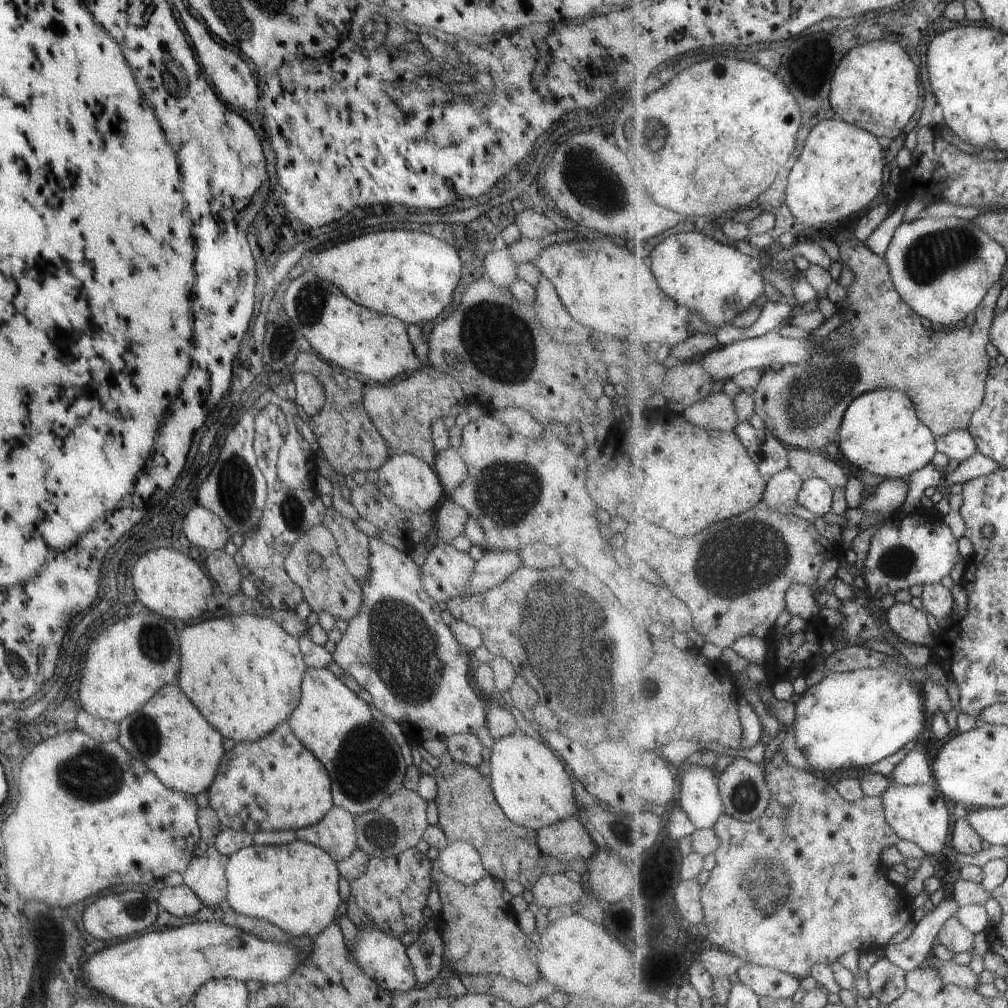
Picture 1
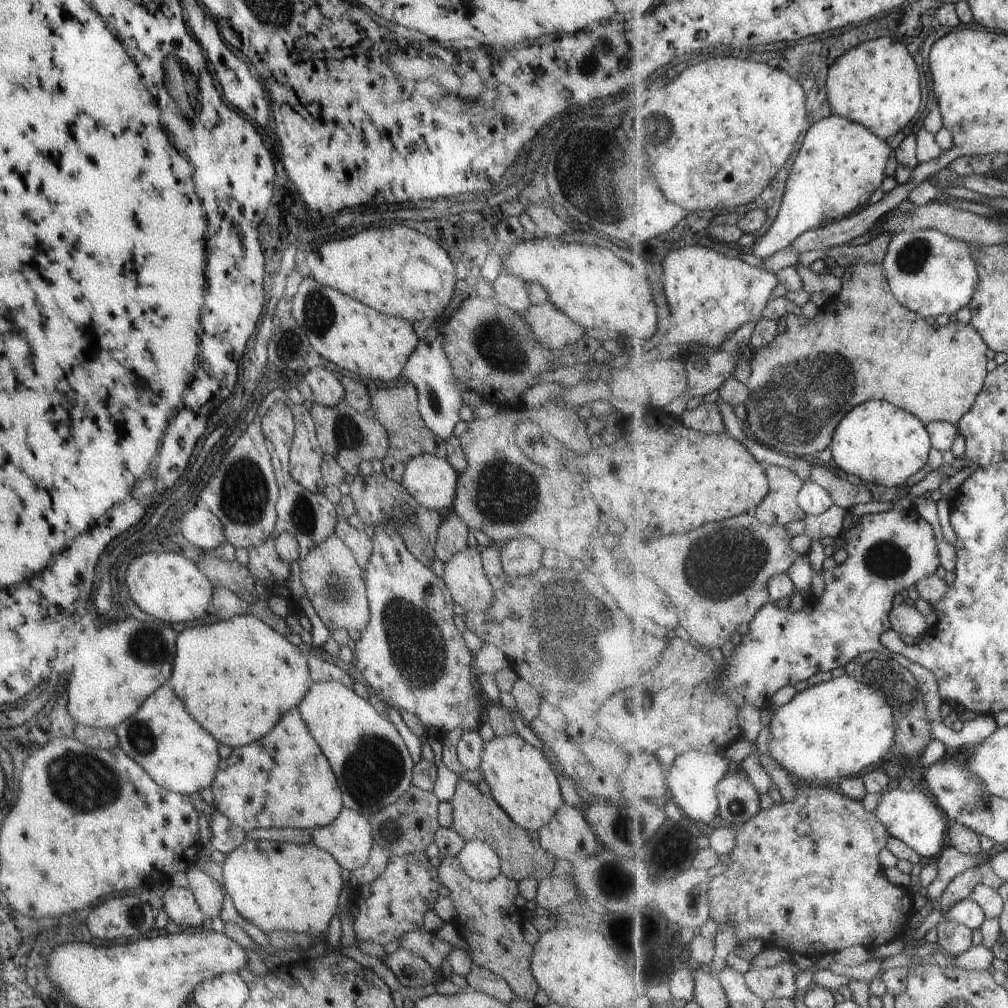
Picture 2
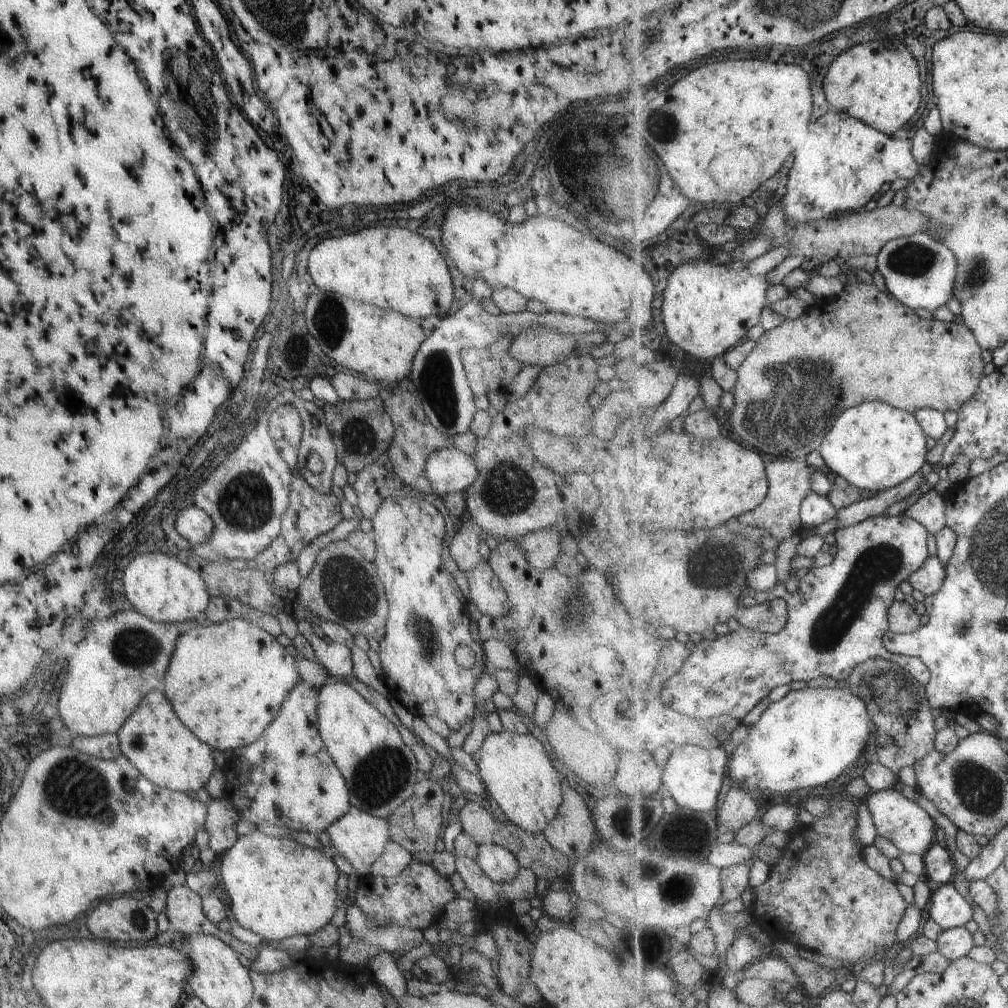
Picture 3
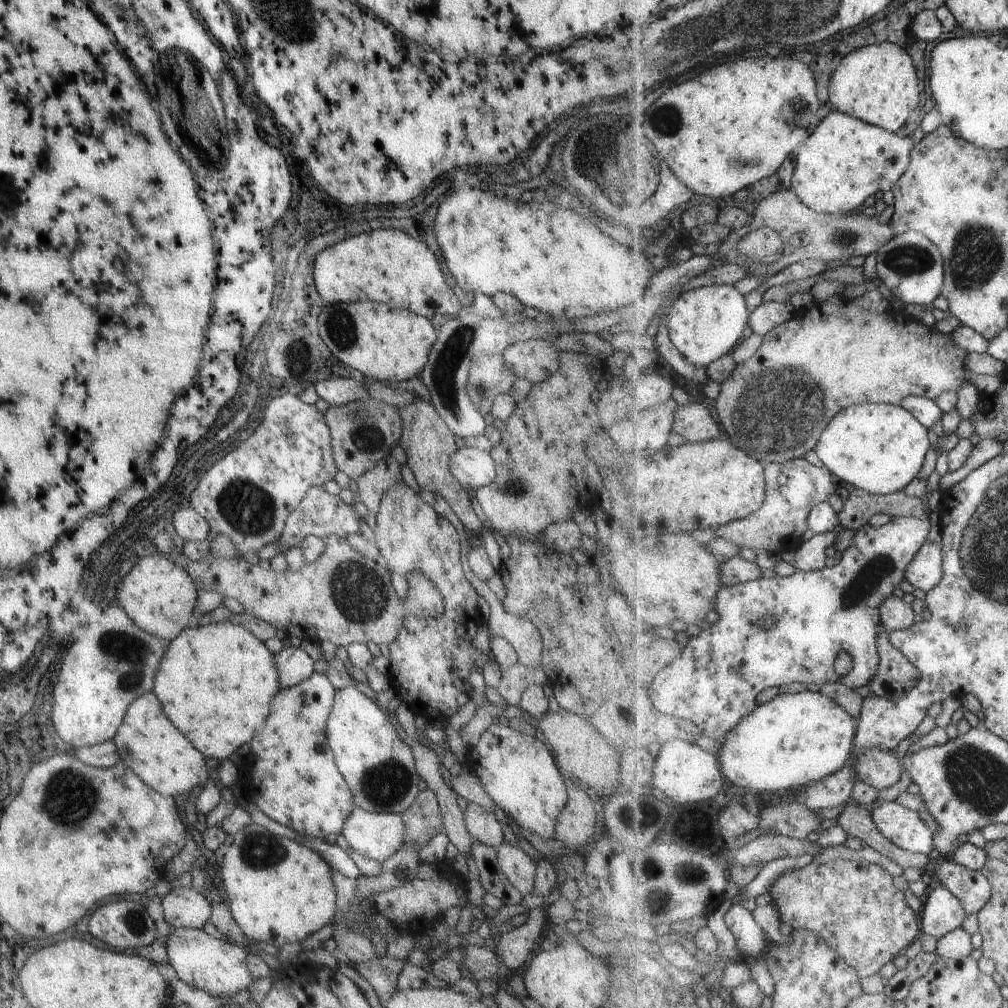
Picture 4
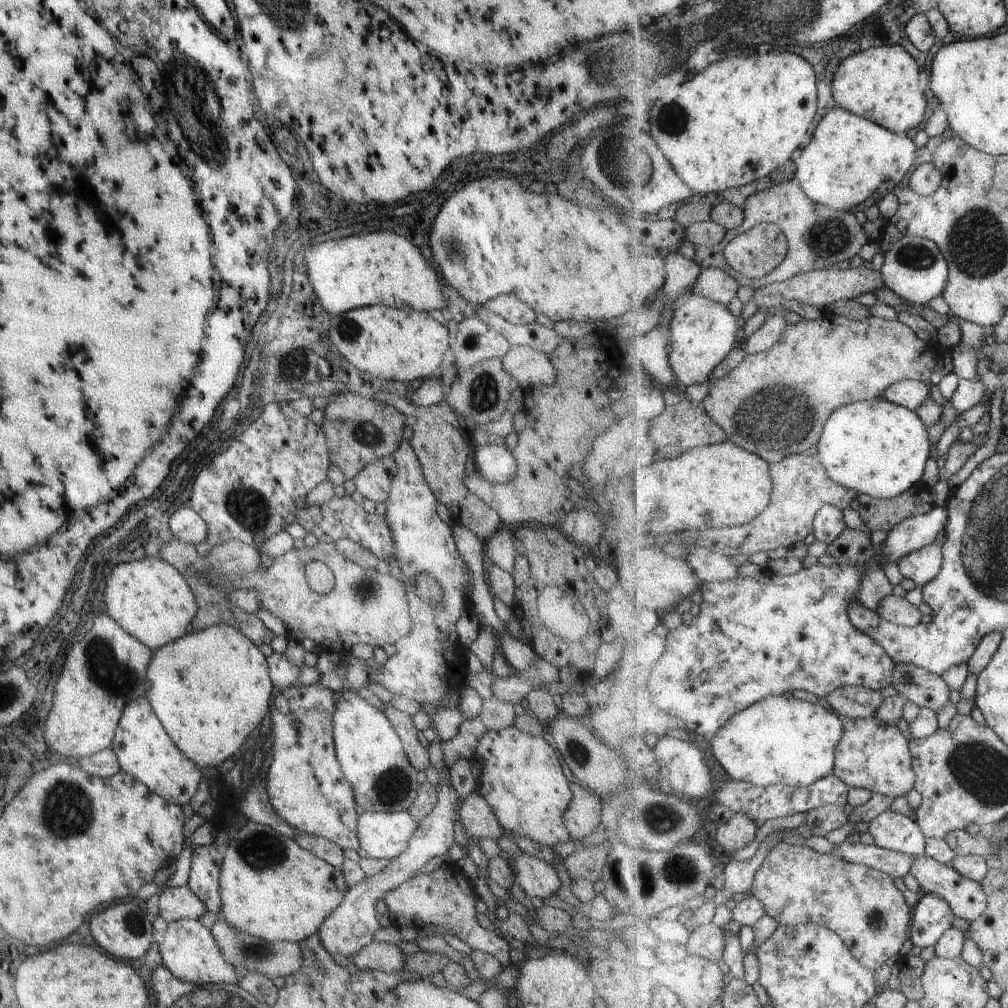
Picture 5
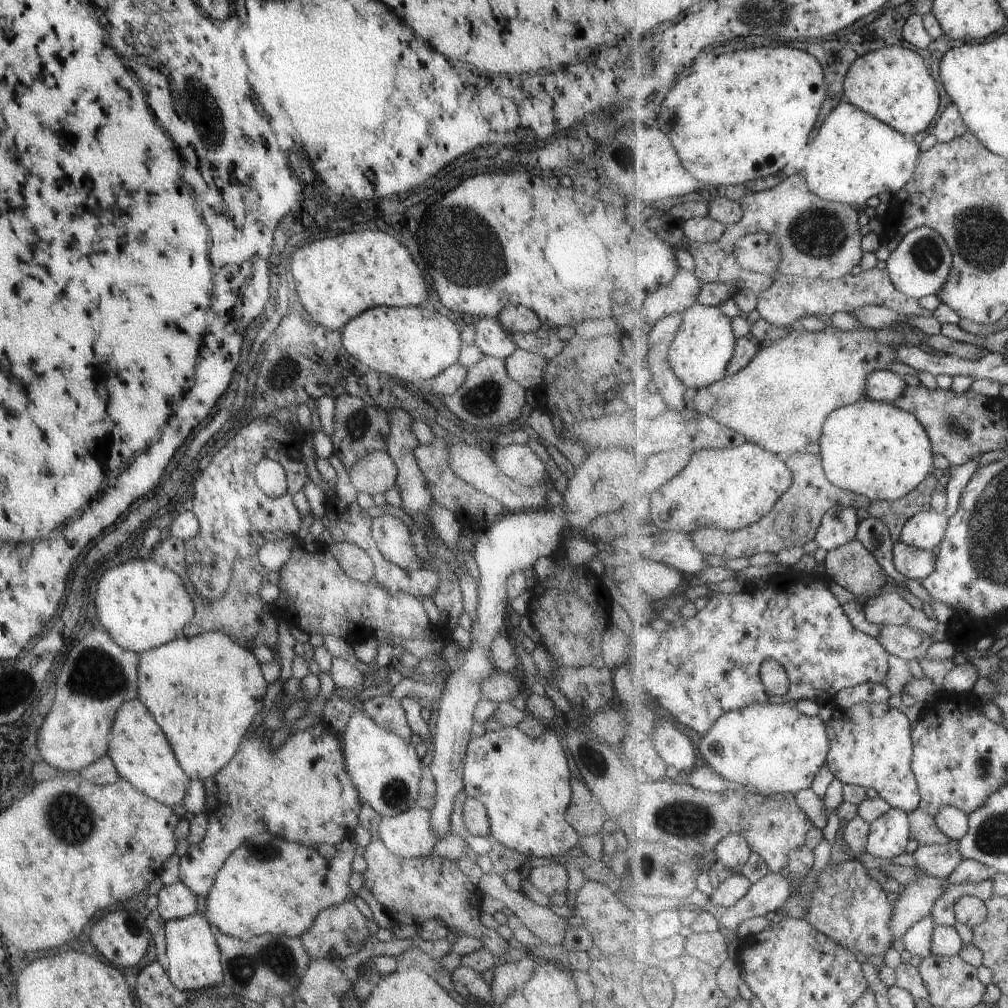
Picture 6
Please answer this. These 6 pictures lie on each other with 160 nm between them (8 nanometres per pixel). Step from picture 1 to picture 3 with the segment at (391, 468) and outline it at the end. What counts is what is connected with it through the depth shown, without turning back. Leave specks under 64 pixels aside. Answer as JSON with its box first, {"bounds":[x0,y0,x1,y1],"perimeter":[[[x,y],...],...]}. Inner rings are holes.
{"bounds":[423,447,477,498],"perimeter":[[[447,447],[432,452],[426,459],[423,467],[423,474],[426,481],[429,481],[432,492],[435,496],[441,498],[447,493],[455,493],[467,489],[477,476],[477,469],[474,460],[459,452],[455,447]]]}

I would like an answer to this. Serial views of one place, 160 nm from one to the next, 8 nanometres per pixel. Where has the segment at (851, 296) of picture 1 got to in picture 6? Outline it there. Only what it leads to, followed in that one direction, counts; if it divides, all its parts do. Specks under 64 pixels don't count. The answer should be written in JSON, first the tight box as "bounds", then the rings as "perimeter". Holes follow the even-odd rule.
{"bounds":[692,325,909,457],"perimeter":[[[829,325],[822,333],[814,333],[807,328],[795,330],[789,336],[776,342],[762,345],[758,355],[742,371],[725,375],[708,389],[697,392],[692,409],[714,418],[741,433],[751,443],[786,457],[804,451],[809,442],[819,442],[824,423],[829,415],[847,405],[866,397],[866,383],[874,371],[886,369],[893,361],[902,362],[896,348],[909,345],[902,342],[901,335],[892,328],[870,329],[864,326],[855,332],[846,333]]]}

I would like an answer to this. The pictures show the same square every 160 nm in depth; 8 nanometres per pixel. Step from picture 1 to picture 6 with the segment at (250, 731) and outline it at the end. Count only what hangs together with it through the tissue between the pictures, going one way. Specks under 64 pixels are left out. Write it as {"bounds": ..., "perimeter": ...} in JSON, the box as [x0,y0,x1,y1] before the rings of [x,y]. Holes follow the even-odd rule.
{"bounds":[136,631,267,781],"perimeter":[[[205,631],[192,637],[179,635],[139,654],[136,667],[136,698],[155,718],[179,768],[190,780],[204,781],[219,772],[231,760],[247,726],[263,706],[267,683],[253,653],[222,632]]]}

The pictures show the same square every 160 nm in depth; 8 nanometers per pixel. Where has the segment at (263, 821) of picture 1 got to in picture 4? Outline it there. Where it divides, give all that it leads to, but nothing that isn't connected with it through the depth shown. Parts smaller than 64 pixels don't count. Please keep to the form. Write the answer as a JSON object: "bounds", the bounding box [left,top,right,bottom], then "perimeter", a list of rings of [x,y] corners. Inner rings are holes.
{"bounds":[237,672,354,839],"perimeter":[[[315,672],[292,687],[279,689],[264,723],[247,743],[251,760],[237,766],[243,770],[243,786],[255,786],[251,792],[255,806],[302,836],[323,839],[327,834],[340,834],[354,806],[325,738],[326,718],[335,693],[327,677]]]}

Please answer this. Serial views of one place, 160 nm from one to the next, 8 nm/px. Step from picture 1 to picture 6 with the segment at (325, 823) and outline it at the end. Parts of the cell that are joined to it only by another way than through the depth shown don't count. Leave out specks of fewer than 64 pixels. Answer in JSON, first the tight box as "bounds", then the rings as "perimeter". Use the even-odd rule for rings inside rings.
{"bounds":[374,806,437,859],"perimeter":[[[413,806],[394,817],[381,817],[374,827],[381,842],[404,859],[426,857],[437,842],[430,827],[430,810]]]}

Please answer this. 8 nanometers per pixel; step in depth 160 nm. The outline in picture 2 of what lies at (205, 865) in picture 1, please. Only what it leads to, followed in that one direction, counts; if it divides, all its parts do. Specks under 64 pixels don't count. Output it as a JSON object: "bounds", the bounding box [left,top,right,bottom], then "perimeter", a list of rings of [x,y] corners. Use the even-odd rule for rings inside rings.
{"bounds":[184,865,223,919],"perimeter":[[[195,865],[188,867],[184,873],[185,878],[187,878],[187,887],[192,890],[194,899],[203,916],[210,919],[217,916],[223,898],[223,892],[221,892],[218,883]]]}

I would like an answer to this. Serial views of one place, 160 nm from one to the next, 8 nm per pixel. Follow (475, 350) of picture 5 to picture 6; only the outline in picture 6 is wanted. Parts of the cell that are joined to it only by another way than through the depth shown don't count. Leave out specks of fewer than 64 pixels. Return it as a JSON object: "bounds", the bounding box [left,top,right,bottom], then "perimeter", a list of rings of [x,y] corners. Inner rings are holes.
{"bounds":[474,317,516,359],"perimeter":[[[481,317],[477,320],[474,327],[474,345],[484,355],[504,359],[516,349],[509,334],[504,330],[497,319]]]}

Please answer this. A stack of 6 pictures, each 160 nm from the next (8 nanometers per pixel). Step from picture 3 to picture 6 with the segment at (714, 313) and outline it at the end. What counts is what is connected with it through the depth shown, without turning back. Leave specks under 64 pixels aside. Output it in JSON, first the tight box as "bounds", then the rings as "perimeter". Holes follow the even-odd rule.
{"bounds":[669,302,738,392],"perimeter":[[[697,302],[683,314],[683,324],[669,349],[669,366],[687,388],[699,392],[708,389],[728,374],[738,338],[731,319],[716,306],[705,306]]]}

